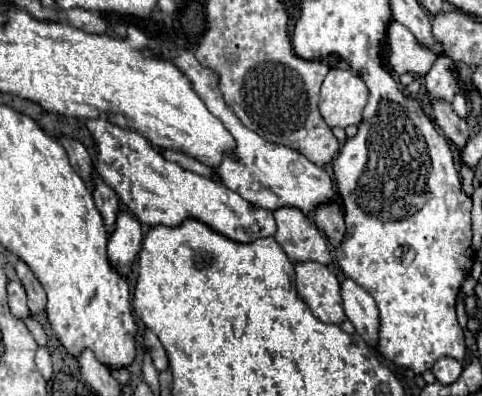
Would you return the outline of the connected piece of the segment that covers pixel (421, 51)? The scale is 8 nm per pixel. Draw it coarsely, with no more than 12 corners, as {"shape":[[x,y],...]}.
{"shape":[[401,23],[387,27],[397,75],[427,75],[435,55]]}

